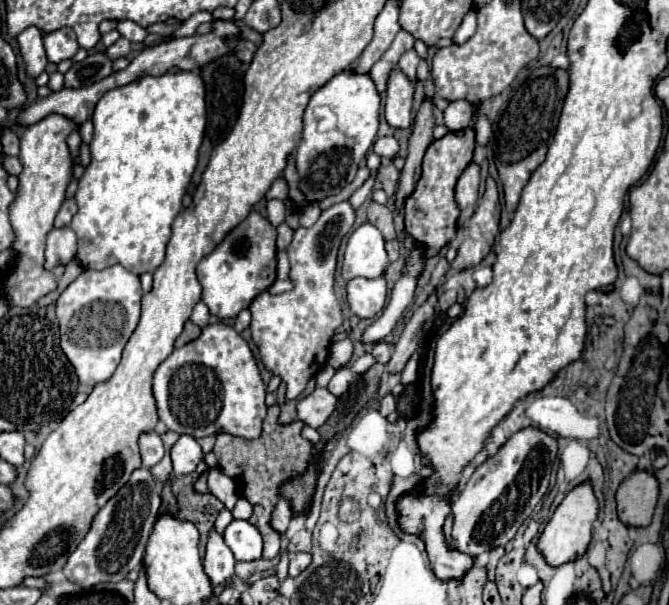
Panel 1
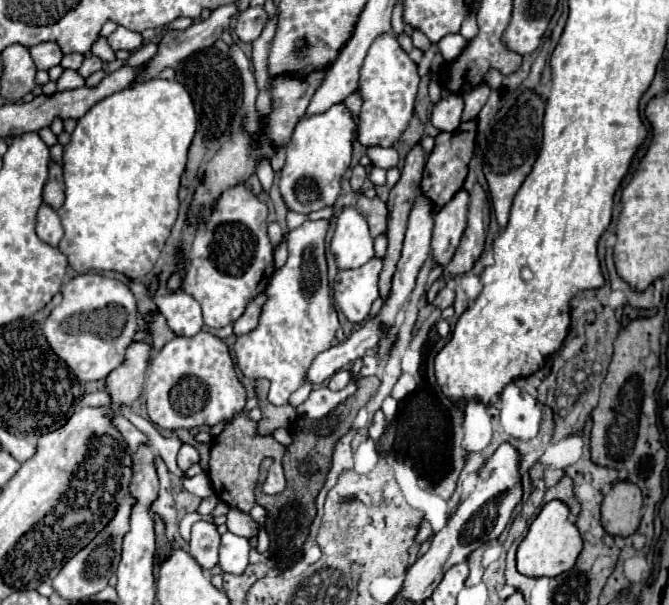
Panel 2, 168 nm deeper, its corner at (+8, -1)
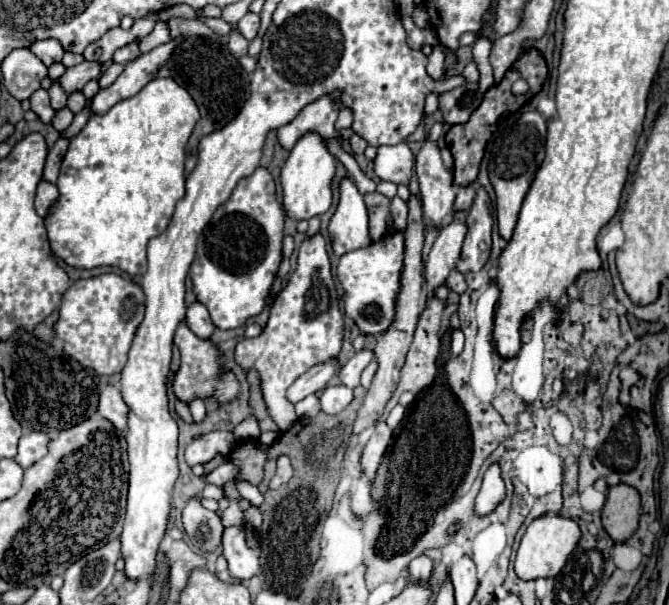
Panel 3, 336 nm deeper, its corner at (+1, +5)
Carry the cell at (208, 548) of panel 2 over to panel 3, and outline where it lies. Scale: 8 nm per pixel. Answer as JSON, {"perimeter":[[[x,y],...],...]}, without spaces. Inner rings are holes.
{"perimeter":[[[191,499],[183,509],[183,527],[191,543],[201,551],[215,551],[221,545],[223,523],[221,517],[205,509],[197,499]]]}

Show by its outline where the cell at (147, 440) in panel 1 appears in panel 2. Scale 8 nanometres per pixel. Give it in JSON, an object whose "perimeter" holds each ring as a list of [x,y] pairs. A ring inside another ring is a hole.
{"perimeter":[[[114,415],[114,417],[112,417],[112,423],[114,423],[114,427],[120,431],[120,435],[126,439],[127,450],[130,453],[134,453],[140,443],[146,443],[146,441],[148,441],[146,435],[144,435],[142,431],[138,431],[126,417]]]}

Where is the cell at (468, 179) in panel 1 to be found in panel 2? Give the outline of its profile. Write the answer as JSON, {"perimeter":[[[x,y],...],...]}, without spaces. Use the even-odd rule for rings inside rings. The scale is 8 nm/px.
{"perimeter":[[[462,189],[454,195],[450,203],[446,203],[434,223],[432,231],[432,255],[434,255],[434,265],[448,265],[460,237],[466,229],[466,213],[468,213],[468,193]]]}

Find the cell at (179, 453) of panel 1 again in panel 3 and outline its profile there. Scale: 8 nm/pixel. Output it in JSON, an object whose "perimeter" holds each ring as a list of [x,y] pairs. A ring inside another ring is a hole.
{"perimeter":[[[211,431],[187,445],[185,461],[189,467],[193,467],[197,463],[207,463],[217,453],[229,455],[233,445],[235,445],[235,437],[231,431]]]}

